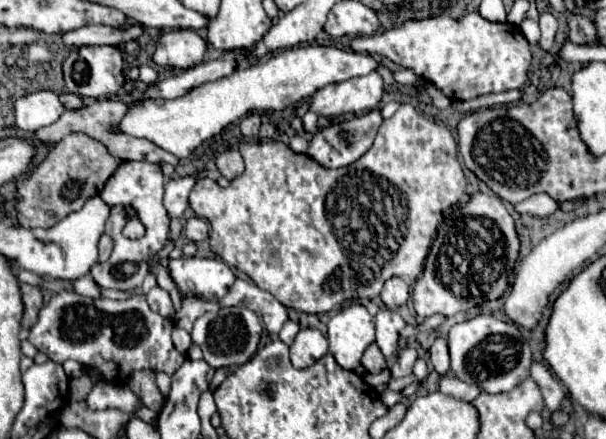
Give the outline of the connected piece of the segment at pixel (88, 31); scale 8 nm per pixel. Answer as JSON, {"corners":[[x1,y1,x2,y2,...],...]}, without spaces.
{"corners":[[87,25,75,31,69,31,63,35,65,45,81,47,81,45,119,45,125,41,135,41,143,35,141,25,131,25,131,33,117,27,105,27,105,25]]}

